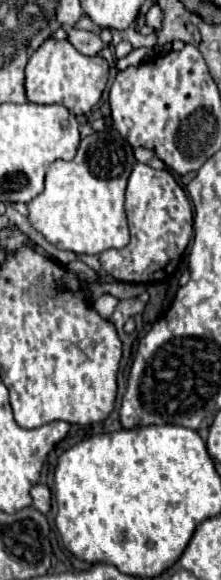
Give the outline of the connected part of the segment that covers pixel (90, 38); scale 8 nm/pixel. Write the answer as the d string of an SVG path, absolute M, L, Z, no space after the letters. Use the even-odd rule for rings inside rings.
M69 28L69 30L67 30L67 40L69 40L81 54L87 54L87 56L95 56L95 54L99 54L101 48L105 48L105 44L101 42L99 34L89 32L89 30Z

